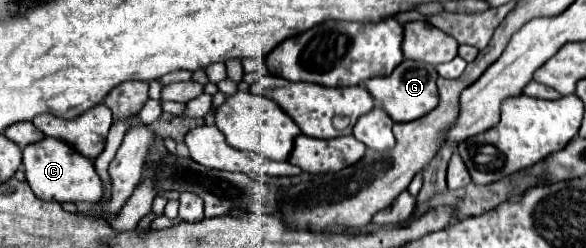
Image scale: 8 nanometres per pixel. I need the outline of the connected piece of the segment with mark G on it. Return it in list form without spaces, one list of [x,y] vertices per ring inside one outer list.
[[[403,60],[391,76],[383,78],[369,78],[365,82],[365,88],[369,94],[375,98],[375,102],[387,110],[387,114],[393,118],[393,122],[411,122],[417,120],[425,114],[429,114],[437,102],[439,102],[439,92],[437,92],[437,70],[433,64],[425,62],[415,62],[415,60]]]

